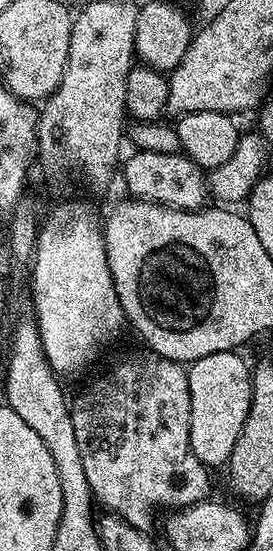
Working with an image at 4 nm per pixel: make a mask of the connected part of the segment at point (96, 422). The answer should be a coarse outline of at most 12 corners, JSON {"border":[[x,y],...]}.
{"border":[[151,350],[70,407],[95,503],[148,530],[209,499],[190,382]]}

